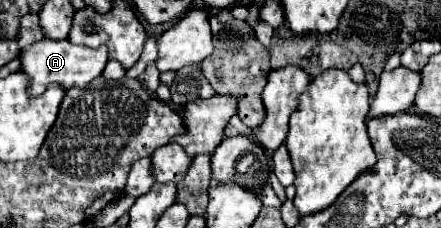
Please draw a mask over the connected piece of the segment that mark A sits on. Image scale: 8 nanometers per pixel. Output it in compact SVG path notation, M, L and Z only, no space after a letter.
M44 39L26 47L20 57L22 57L22 71L30 79L30 93L40 95L50 83L58 83L64 89L72 89L72 87L82 89L84 85L88 85L88 81L102 75L108 63L108 49L104 49L104 45L100 45L100 49L88 49L82 45L72 45L68 39L64 41Z

